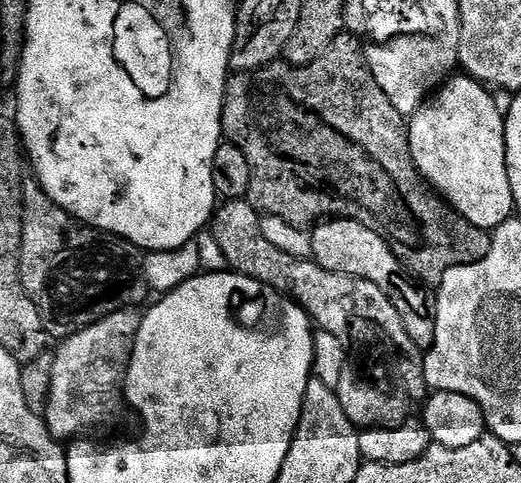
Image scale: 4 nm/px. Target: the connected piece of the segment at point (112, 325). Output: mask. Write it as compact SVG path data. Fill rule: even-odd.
M135 308L119 309L59 342L46 410L46 424L53 437L70 439L85 426L93 427L116 413L120 400L120 373L124 373L128 345L132 345L132 336L138 335L141 320L141 314Z

